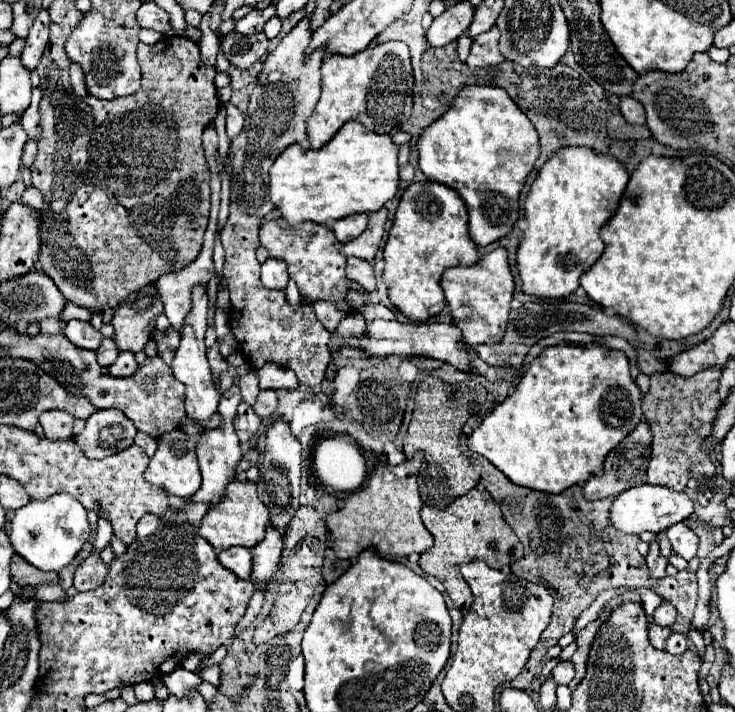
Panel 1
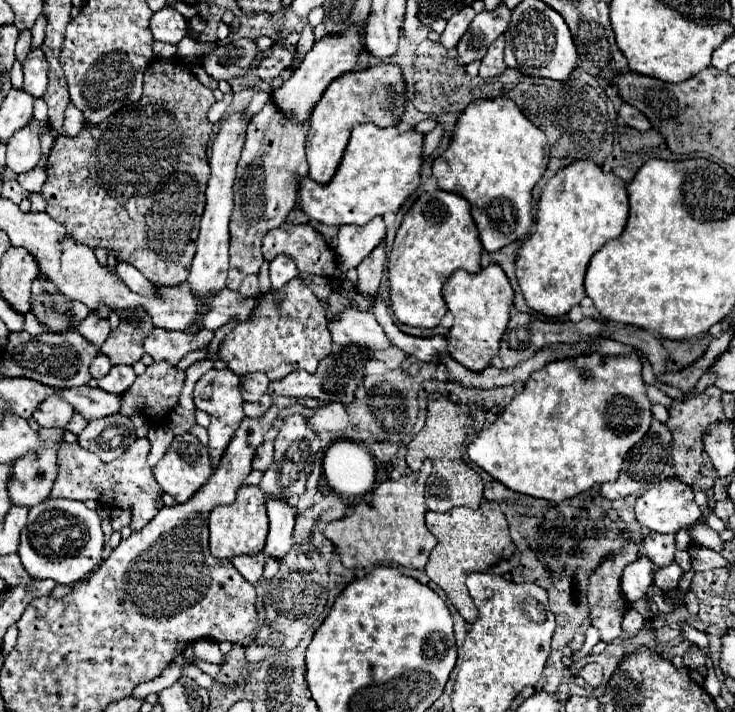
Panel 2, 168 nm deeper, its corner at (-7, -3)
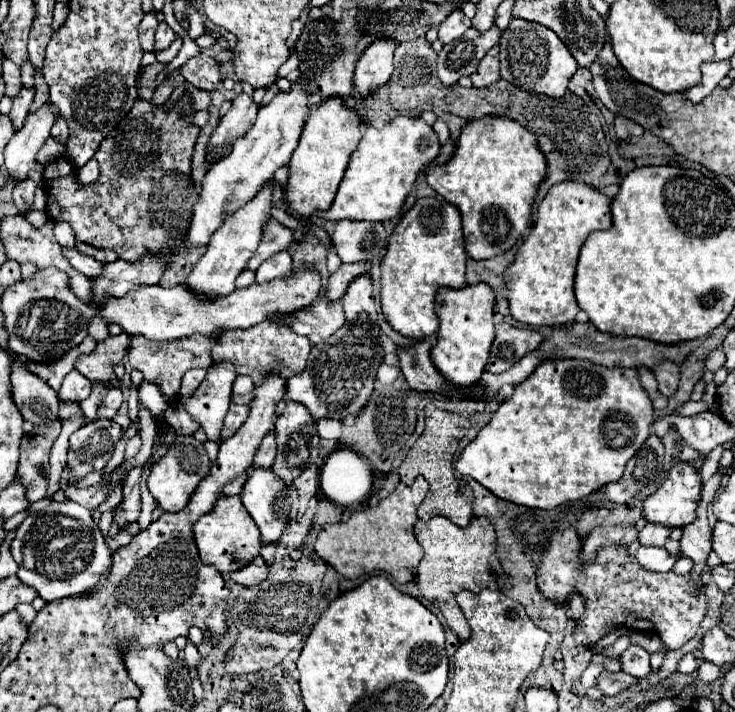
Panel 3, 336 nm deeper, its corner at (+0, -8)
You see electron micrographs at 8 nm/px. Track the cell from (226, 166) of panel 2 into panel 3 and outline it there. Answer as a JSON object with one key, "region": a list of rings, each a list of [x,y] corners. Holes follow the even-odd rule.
{"region":[[[244,92],[238,94],[232,100],[232,108],[226,112],[226,116],[222,116],[218,126],[210,134],[208,152],[214,156],[218,148],[230,148],[234,140],[242,138],[252,128],[252,124],[256,122],[256,112],[258,106],[254,104],[252,96]]]}

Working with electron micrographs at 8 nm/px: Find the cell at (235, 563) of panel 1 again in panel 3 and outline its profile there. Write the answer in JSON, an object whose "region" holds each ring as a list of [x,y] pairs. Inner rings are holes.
{"region":[[[258,556],[256,560],[252,560],[248,566],[244,566],[242,570],[236,570],[230,574],[230,580],[242,586],[256,586],[260,584],[264,578],[268,576],[268,566],[262,560],[262,556]]]}

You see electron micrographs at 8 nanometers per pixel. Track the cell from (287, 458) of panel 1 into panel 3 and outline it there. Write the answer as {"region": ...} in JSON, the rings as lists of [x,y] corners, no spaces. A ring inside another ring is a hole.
{"region":[[[288,402],[286,410],[278,416],[274,432],[276,432],[276,442],[278,442],[278,456],[272,464],[272,472],[280,480],[284,480],[286,484],[292,484],[292,480],[296,476],[300,476],[318,458],[318,440],[320,438],[318,438],[318,432],[316,432],[314,418],[298,402]]]}

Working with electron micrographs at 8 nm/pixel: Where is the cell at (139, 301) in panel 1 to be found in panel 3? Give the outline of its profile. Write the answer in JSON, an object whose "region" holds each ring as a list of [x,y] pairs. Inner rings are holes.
{"region":[[[126,332],[106,338],[104,342],[96,344],[96,350],[92,354],[86,354],[84,358],[80,358],[80,362],[76,364],[76,370],[86,378],[90,378],[92,382],[96,380],[110,382],[116,378],[114,366],[124,362],[128,346],[130,346],[130,334]]]}

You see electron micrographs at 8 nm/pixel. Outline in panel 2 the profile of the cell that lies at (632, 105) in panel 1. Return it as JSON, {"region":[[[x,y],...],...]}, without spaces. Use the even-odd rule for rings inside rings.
{"region":[[[623,103],[623,105],[621,105],[619,115],[621,115],[621,119],[623,119],[629,127],[633,127],[633,129],[637,129],[637,131],[647,131],[647,129],[651,127],[651,123],[647,121],[647,117],[645,117],[643,113],[639,113],[635,107],[631,107],[629,103]]]}

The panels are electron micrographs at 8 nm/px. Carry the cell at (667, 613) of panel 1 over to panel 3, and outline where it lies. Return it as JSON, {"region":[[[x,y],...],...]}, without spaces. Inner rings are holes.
{"region":[[[634,644],[622,654],[622,670],[632,676],[646,676],[650,672],[650,652]]]}

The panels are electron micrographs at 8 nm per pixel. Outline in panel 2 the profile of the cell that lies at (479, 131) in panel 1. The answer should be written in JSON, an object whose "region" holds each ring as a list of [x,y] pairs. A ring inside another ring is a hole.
{"region":[[[505,97],[483,99],[483,101],[473,101],[459,117],[449,149],[445,151],[443,157],[439,157],[433,163],[433,177],[437,179],[439,189],[457,193],[469,201],[471,215],[479,229],[481,245],[487,253],[495,253],[501,247],[527,235],[533,223],[531,191],[535,183],[541,179],[541,175],[545,173],[547,161],[549,161],[547,139],[535,125],[531,125],[531,121],[527,121],[527,117],[519,111],[519,107],[511,99]]]}

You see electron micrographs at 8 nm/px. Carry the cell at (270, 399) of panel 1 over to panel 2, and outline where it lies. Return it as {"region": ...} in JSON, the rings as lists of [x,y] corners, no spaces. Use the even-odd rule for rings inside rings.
{"region":[[[263,395],[259,401],[255,403],[243,403],[243,413],[245,417],[261,417],[271,405],[271,395]]]}

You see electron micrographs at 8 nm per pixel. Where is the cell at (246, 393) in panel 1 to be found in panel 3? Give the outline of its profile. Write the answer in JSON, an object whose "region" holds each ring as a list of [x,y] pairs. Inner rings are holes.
{"region":[[[238,376],[232,390],[232,402],[234,404],[250,404],[254,400],[254,382],[250,378]]]}

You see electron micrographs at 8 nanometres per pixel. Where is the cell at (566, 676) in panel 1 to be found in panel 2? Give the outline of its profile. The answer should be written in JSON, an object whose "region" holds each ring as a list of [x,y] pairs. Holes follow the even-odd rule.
{"region":[[[589,663],[587,667],[581,669],[579,673],[591,687],[599,687],[601,685],[601,679],[603,679],[603,667],[599,663]]]}

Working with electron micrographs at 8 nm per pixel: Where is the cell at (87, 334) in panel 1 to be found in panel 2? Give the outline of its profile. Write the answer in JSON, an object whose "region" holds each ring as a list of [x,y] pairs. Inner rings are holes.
{"region":[[[89,313],[81,323],[79,323],[79,329],[77,329],[85,339],[89,339],[97,349],[105,343],[107,335],[109,335],[109,321],[97,313]]]}

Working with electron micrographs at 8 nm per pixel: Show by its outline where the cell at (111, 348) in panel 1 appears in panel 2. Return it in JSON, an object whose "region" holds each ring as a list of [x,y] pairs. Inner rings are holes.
{"region":[[[97,355],[97,357],[93,359],[91,367],[89,367],[89,373],[91,373],[91,377],[101,379],[101,377],[105,377],[105,375],[109,373],[109,369],[111,369],[109,359],[107,359],[107,357],[103,357],[103,355]]]}

